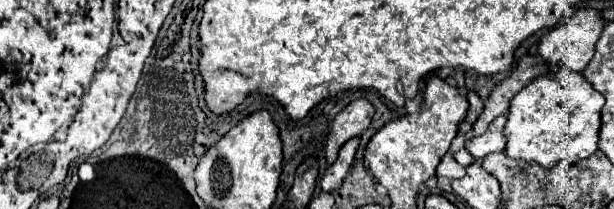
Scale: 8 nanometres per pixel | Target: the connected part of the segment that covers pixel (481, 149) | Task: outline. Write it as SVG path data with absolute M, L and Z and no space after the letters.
M500 115L496 117L496 121L492 121L490 129L482 135L482 137L476 137L476 139L468 139L466 141L466 149L482 159L484 155L488 153L500 153L506 149L506 137L504 137L504 123L506 123L506 115Z

